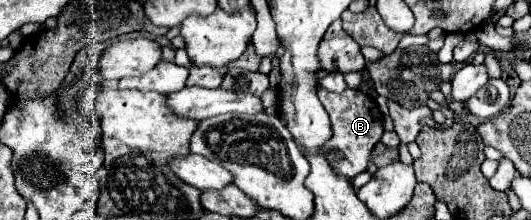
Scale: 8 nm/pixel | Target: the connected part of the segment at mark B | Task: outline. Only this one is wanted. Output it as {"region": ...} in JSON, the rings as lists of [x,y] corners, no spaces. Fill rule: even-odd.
{"region":[[[317,88],[317,96],[321,98],[321,104],[325,106],[331,118],[331,128],[333,128],[333,136],[321,146],[321,154],[329,160],[331,168],[339,176],[353,178],[365,172],[369,154],[383,134],[383,122],[381,122],[381,112],[377,108],[377,102],[373,100],[373,96],[353,88],[345,88],[345,92],[341,94],[329,92],[325,88]]]}

